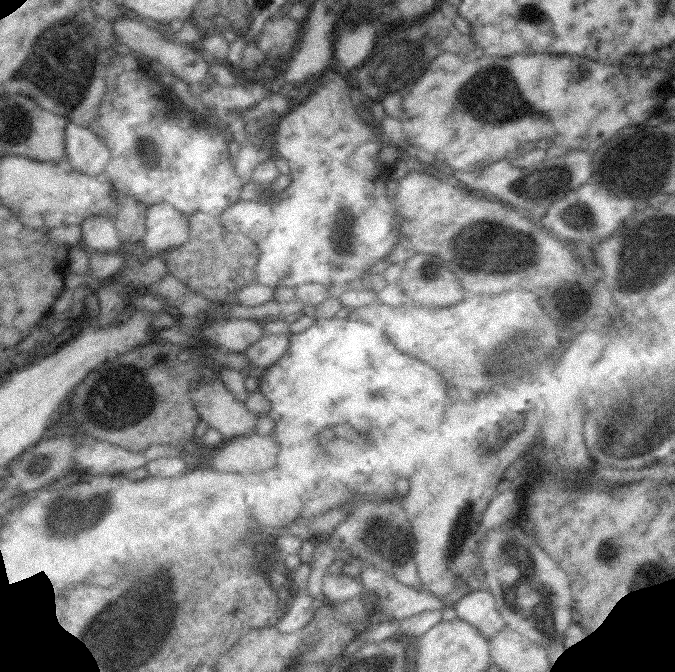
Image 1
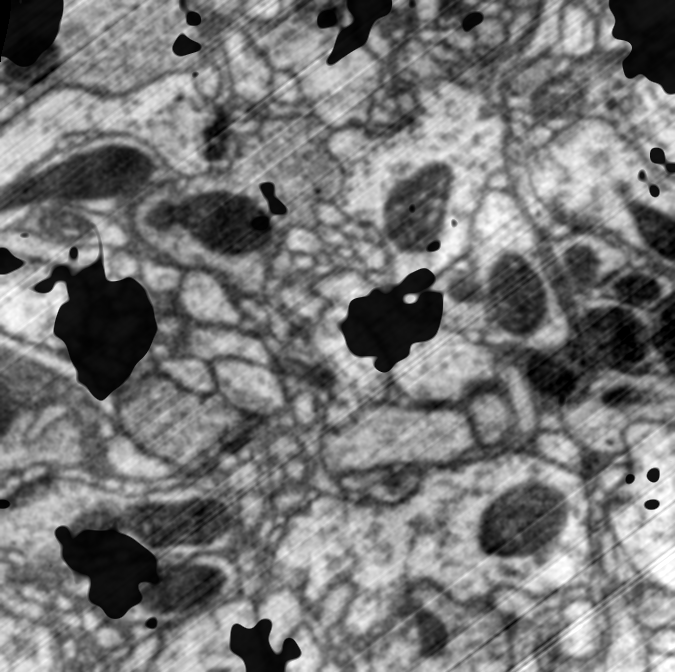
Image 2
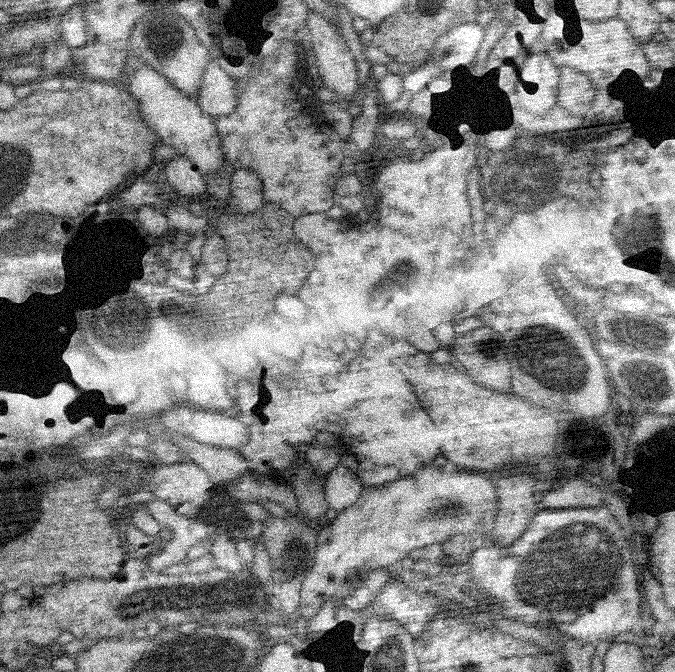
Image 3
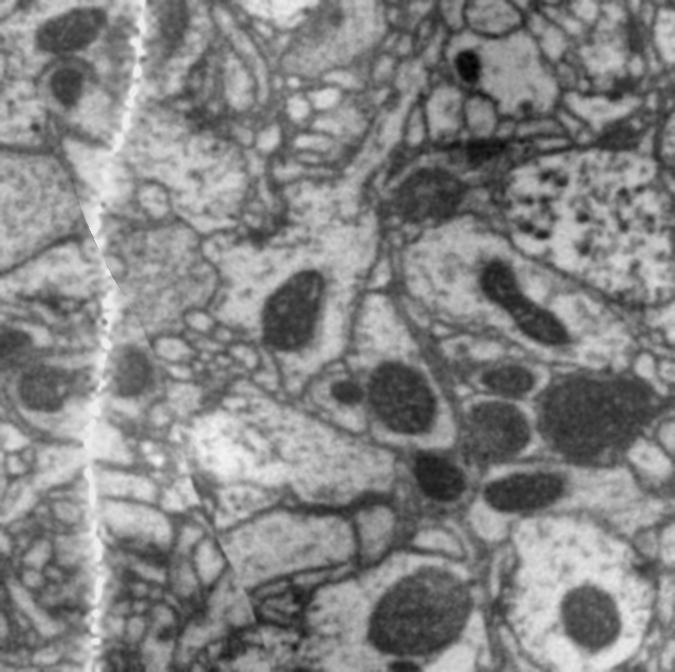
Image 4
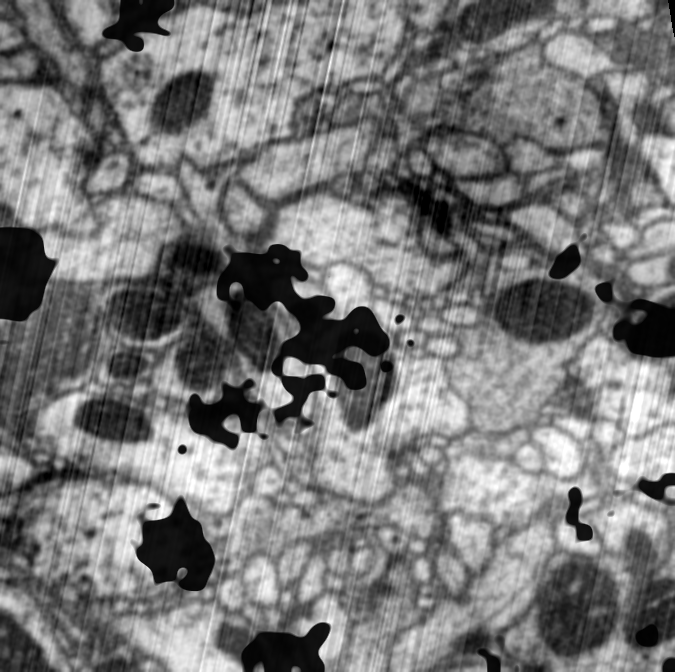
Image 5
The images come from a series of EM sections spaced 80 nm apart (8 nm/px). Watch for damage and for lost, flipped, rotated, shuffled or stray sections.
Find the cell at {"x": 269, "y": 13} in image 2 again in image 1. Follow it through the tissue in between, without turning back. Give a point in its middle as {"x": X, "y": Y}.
{"x": 86, "y": 153}

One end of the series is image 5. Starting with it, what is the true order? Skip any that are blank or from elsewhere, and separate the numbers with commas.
5, 2, 4, 3, 1

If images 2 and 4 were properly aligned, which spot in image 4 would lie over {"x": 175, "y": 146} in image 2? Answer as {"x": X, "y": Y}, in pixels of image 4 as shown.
{"x": 62, "y": 319}

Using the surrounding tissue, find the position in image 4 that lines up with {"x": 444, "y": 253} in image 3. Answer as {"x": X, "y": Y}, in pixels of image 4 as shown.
{"x": 347, "y": 265}

